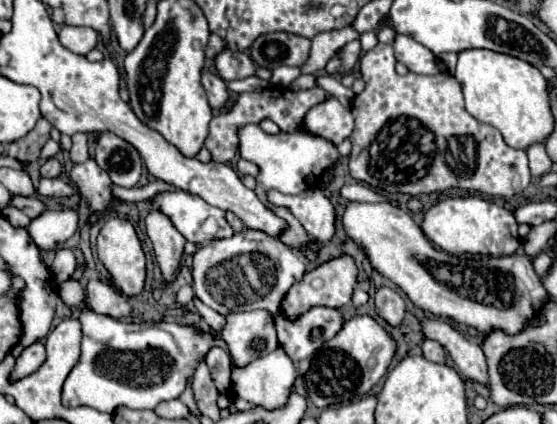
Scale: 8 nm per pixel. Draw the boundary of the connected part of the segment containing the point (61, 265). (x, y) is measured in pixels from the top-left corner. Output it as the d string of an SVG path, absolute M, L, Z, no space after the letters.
M58 249L56 251L56 259L54 259L54 263L50 266L50 270L53 276L56 277L56 281L58 283L68 281L72 277L74 269L76 269L74 253L70 249Z

